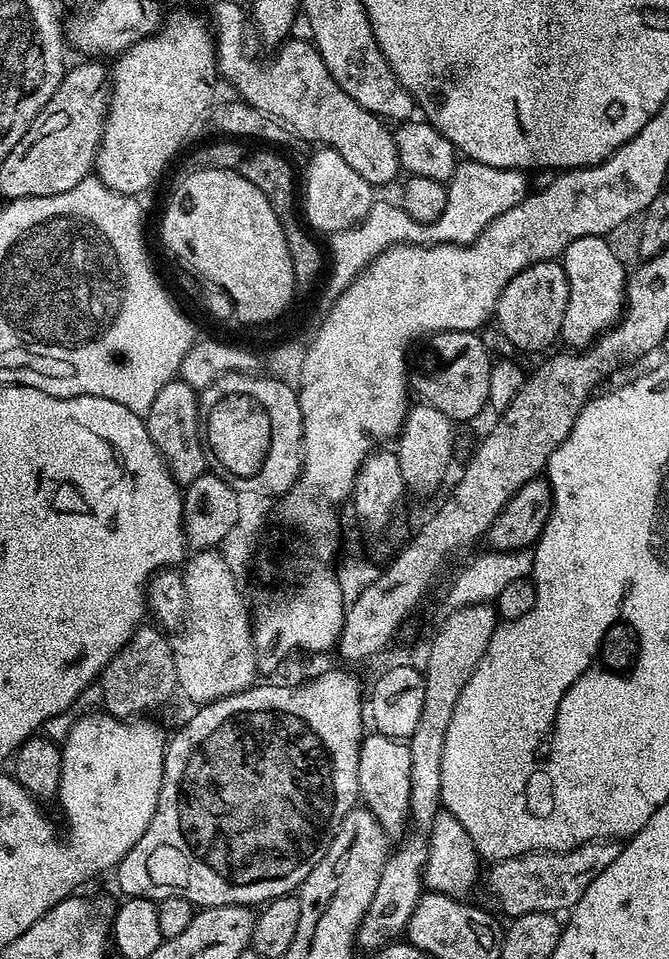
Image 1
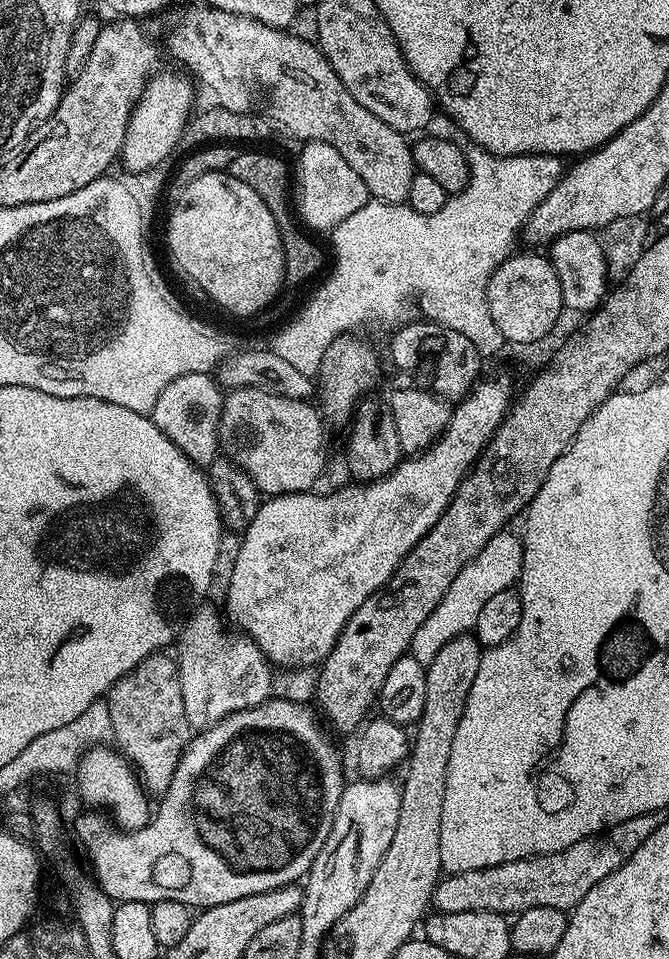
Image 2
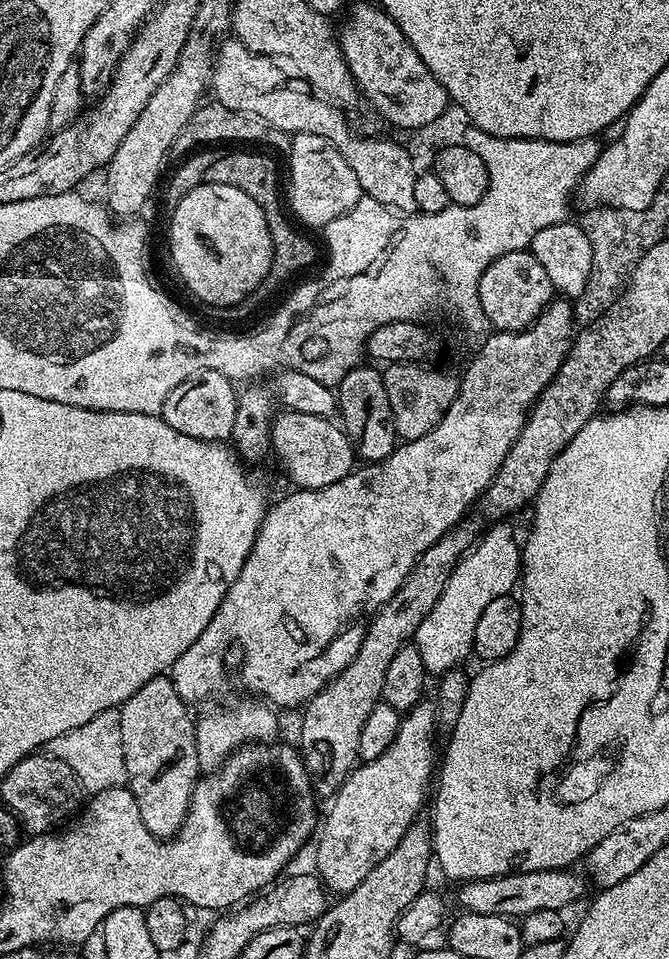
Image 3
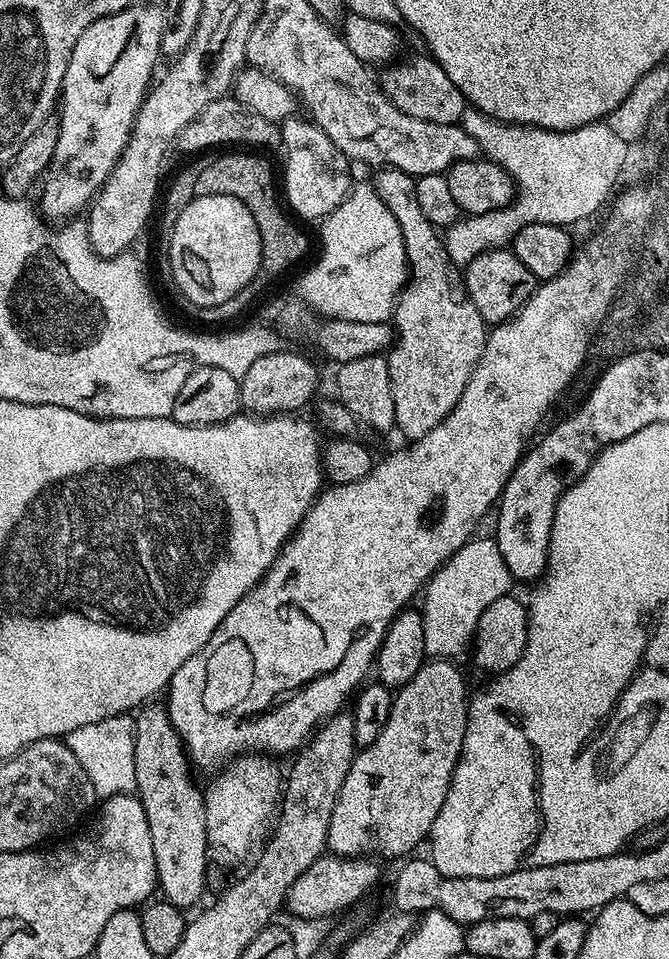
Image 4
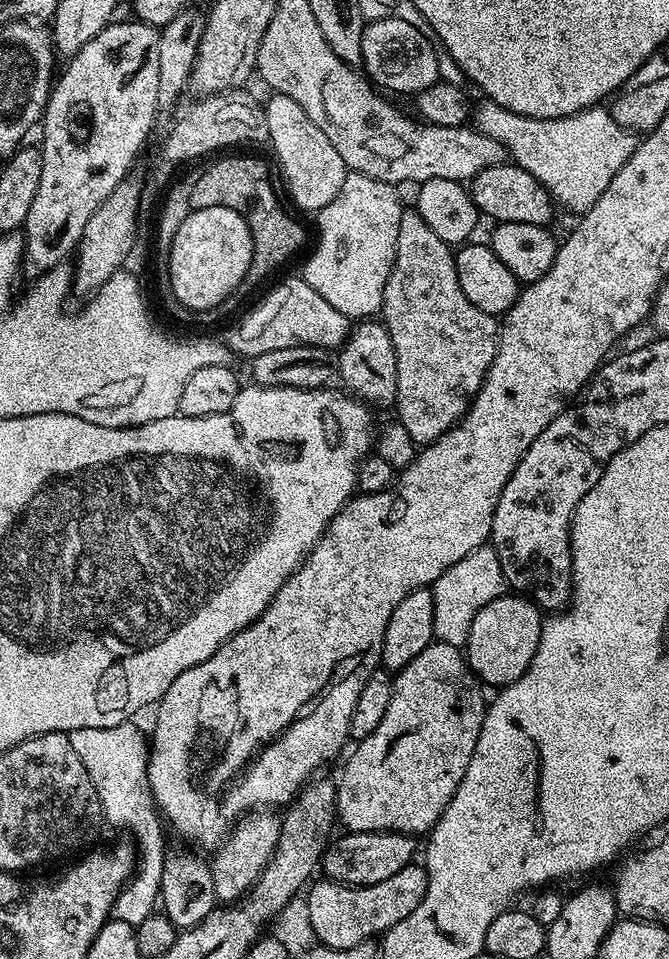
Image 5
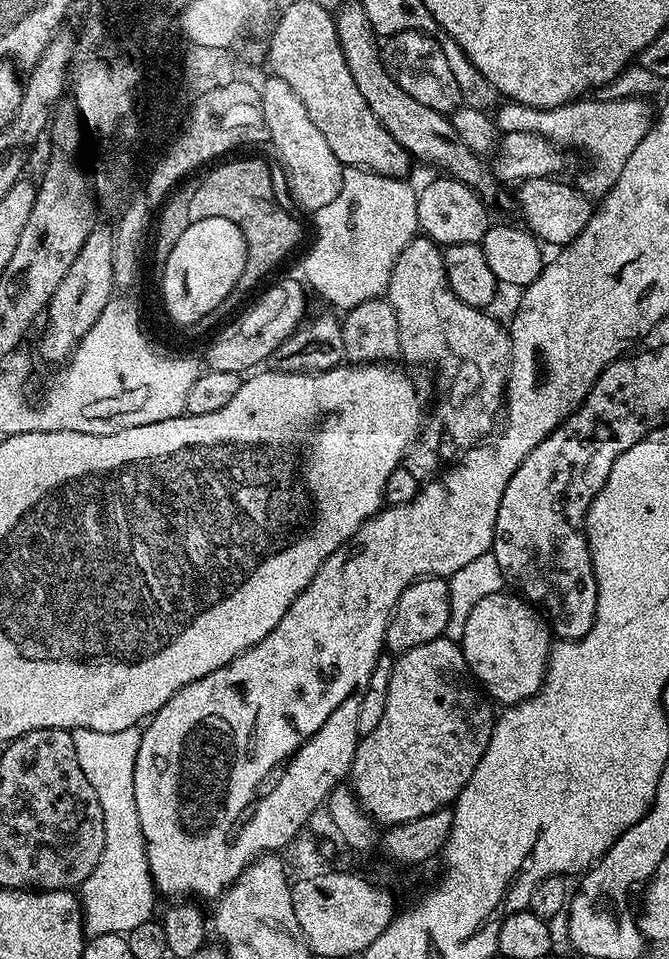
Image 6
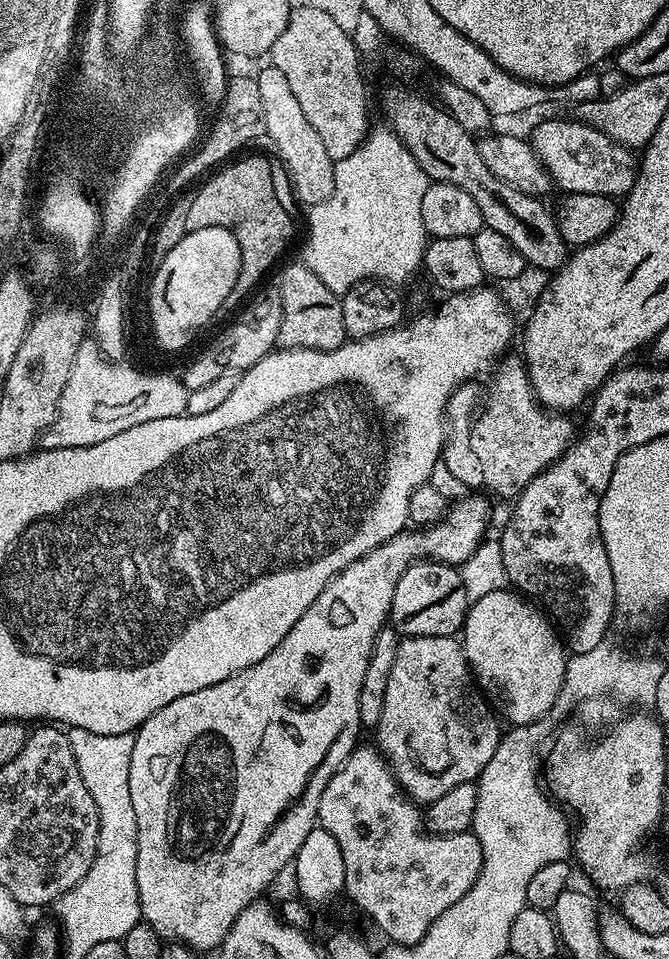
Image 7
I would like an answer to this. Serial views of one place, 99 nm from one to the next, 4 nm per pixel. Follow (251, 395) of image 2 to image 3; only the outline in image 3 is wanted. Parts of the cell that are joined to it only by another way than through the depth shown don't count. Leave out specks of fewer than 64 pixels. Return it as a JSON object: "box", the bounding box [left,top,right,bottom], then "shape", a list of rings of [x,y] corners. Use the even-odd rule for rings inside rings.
{"box":[270,410,354,489],"shape":[[[287,410],[281,411],[270,424],[270,452],[280,459],[284,472],[293,480],[297,489],[321,488],[330,486],[342,478],[346,478],[354,471],[354,449],[348,441],[348,435],[344,433],[339,423],[333,422],[327,416],[315,416],[314,414],[298,414]]]}

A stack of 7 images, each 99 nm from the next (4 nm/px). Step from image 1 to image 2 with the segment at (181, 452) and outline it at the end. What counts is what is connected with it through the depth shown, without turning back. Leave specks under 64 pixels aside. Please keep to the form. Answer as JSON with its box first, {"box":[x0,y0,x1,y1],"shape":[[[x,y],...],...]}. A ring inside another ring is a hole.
{"box":[150,372,225,466],"shape":[[[206,372],[182,374],[158,394],[150,419],[186,458],[201,466],[214,463],[221,455],[220,446],[220,411],[224,405],[225,393],[216,382],[215,375]]]}

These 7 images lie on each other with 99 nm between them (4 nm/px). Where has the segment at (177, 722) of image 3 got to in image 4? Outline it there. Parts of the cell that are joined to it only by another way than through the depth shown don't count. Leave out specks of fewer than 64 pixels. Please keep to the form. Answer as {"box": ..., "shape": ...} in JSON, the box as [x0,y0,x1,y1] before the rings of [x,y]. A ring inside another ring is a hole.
{"box":[135,706,210,910],"shape":[[[152,706],[141,707],[135,717],[135,795],[150,830],[150,846],[154,846],[156,863],[156,883],[163,899],[181,910],[195,909],[195,904],[204,896],[204,883],[208,880],[208,868],[210,869],[204,792],[192,785],[190,753],[184,747],[178,730],[174,730],[167,711],[163,707],[148,707]]]}

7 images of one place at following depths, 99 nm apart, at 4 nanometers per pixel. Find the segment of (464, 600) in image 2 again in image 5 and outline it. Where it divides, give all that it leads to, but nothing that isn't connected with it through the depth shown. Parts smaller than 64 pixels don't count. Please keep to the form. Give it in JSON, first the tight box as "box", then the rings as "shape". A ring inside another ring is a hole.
{"box":[432,554,506,648],"shape":[[[473,554],[462,558],[450,570],[446,570],[432,585],[434,598],[434,638],[442,644],[462,648],[467,645],[470,626],[478,610],[487,602],[501,596],[506,590],[506,581],[502,574],[500,559],[495,554]]]}

